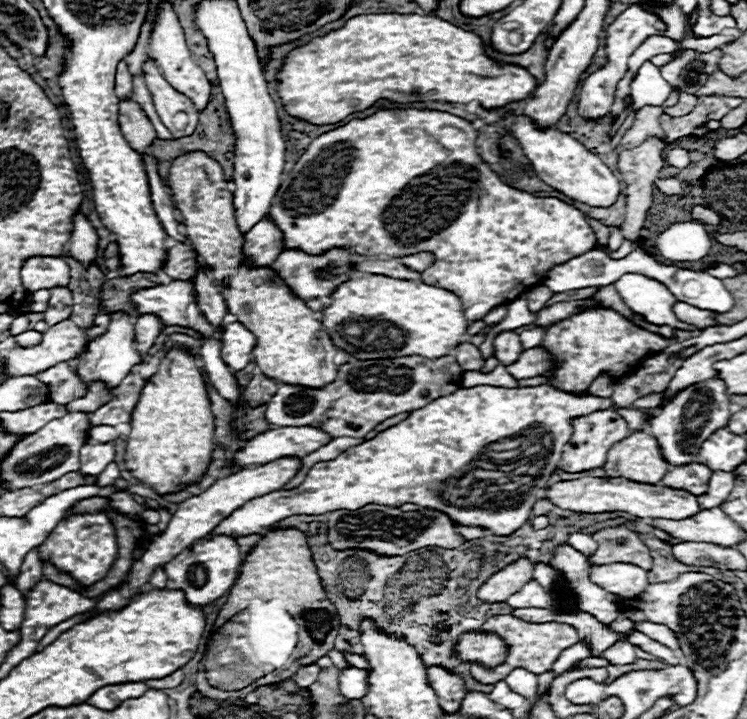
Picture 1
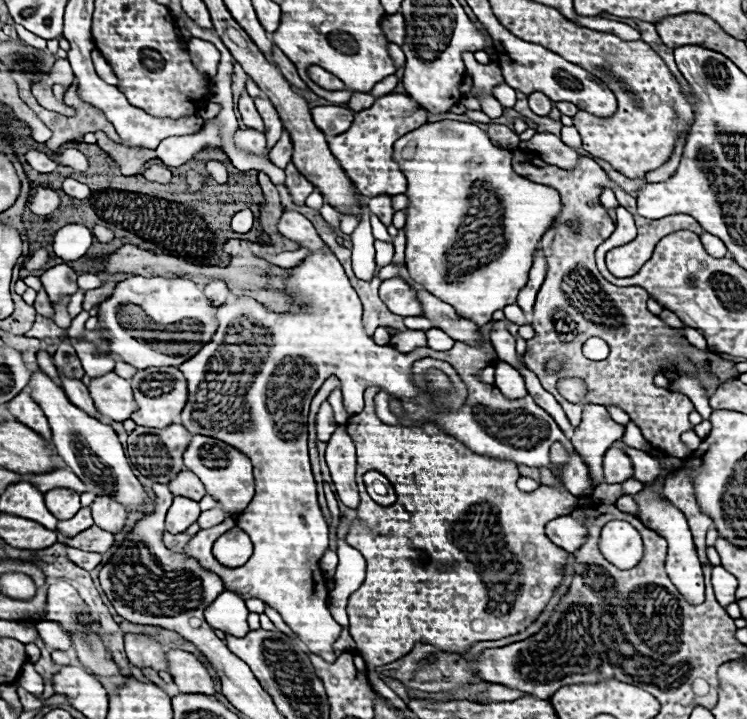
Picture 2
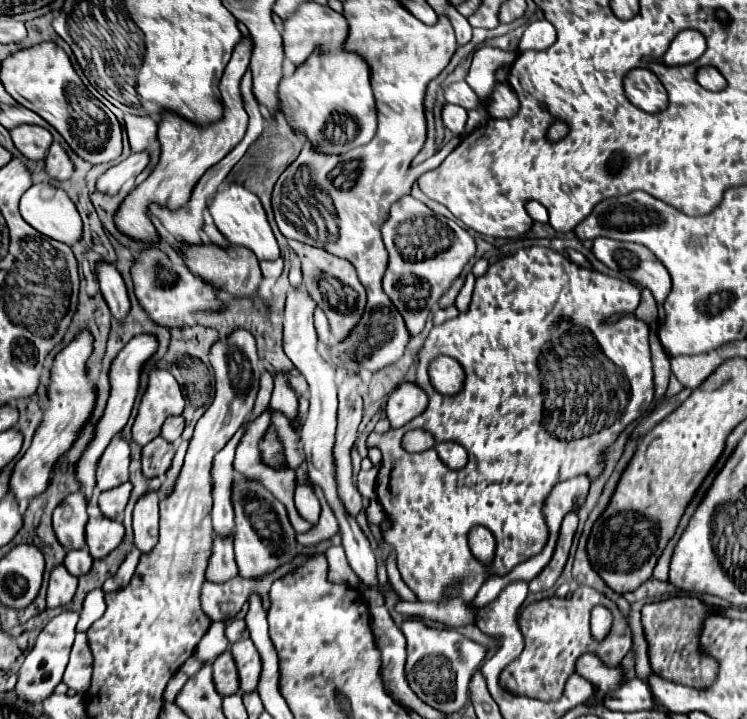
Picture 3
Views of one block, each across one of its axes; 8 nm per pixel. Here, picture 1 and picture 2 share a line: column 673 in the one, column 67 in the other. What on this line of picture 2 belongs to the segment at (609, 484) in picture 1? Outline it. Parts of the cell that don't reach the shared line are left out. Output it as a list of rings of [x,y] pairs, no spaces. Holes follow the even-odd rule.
[[[54,488],[44,494],[48,510],[58,520],[68,520],[80,510],[80,494],[68,488]]]

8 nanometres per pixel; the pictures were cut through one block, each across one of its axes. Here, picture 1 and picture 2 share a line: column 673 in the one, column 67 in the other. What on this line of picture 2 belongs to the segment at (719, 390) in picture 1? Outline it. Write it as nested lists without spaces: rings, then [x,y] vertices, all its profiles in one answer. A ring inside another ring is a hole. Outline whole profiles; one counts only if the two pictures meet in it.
[[[32,372],[30,384],[32,398],[40,404],[44,414],[50,420],[52,426],[52,444],[56,446],[56,452],[62,456],[66,466],[70,466],[76,476],[88,486],[88,492],[94,492],[98,496],[114,496],[116,502],[120,502],[126,510],[144,508],[150,500],[146,488],[140,484],[140,480],[132,474],[132,468],[126,460],[124,448],[118,440],[118,434],[112,430],[112,426],[102,424],[100,420],[88,416],[80,408],[76,408],[64,394],[60,386],[56,386],[46,374]]]

